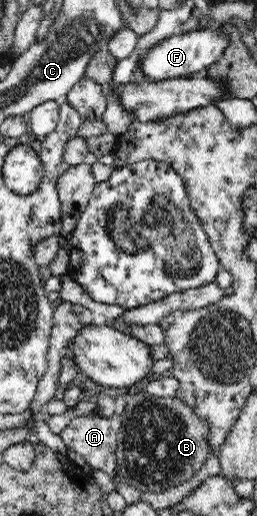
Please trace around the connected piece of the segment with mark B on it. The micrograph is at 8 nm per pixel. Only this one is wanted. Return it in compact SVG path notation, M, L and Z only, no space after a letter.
M147 392L125 396L126 407L117 433L119 475L140 492L162 492L197 475L210 456L210 425L176 396L158 397Z

